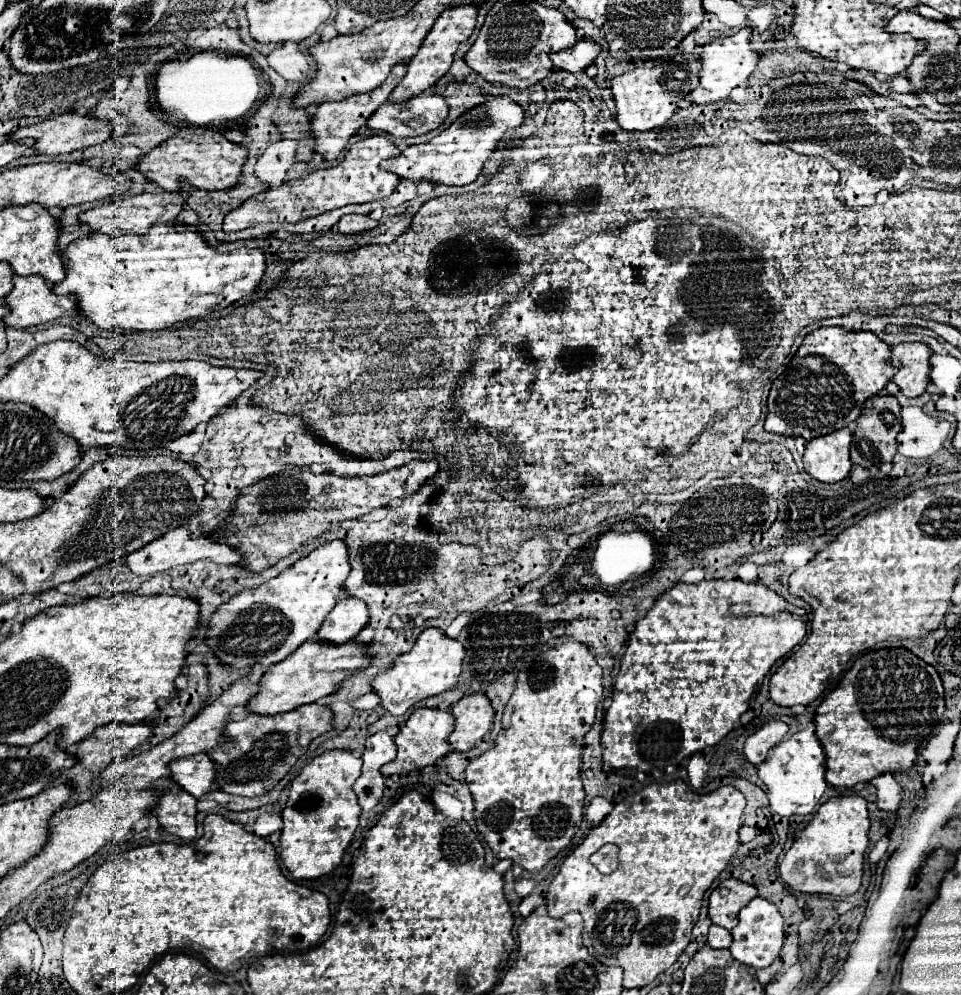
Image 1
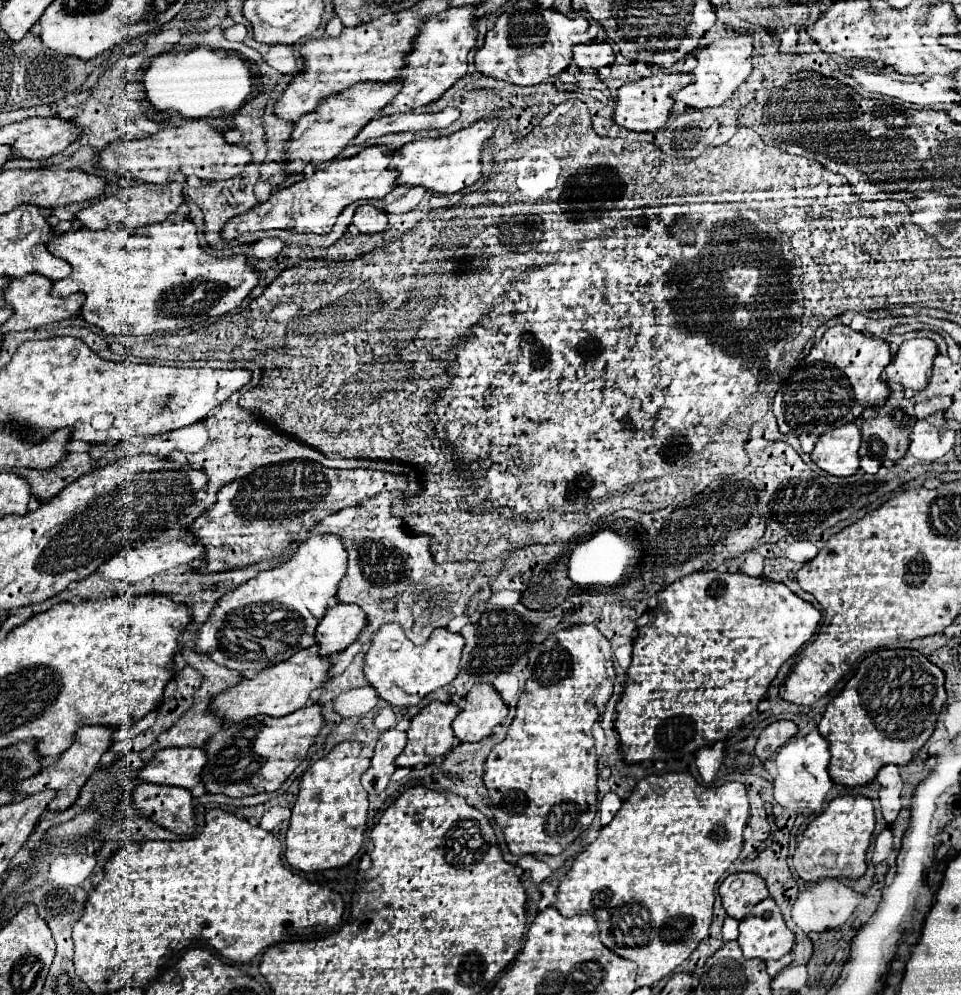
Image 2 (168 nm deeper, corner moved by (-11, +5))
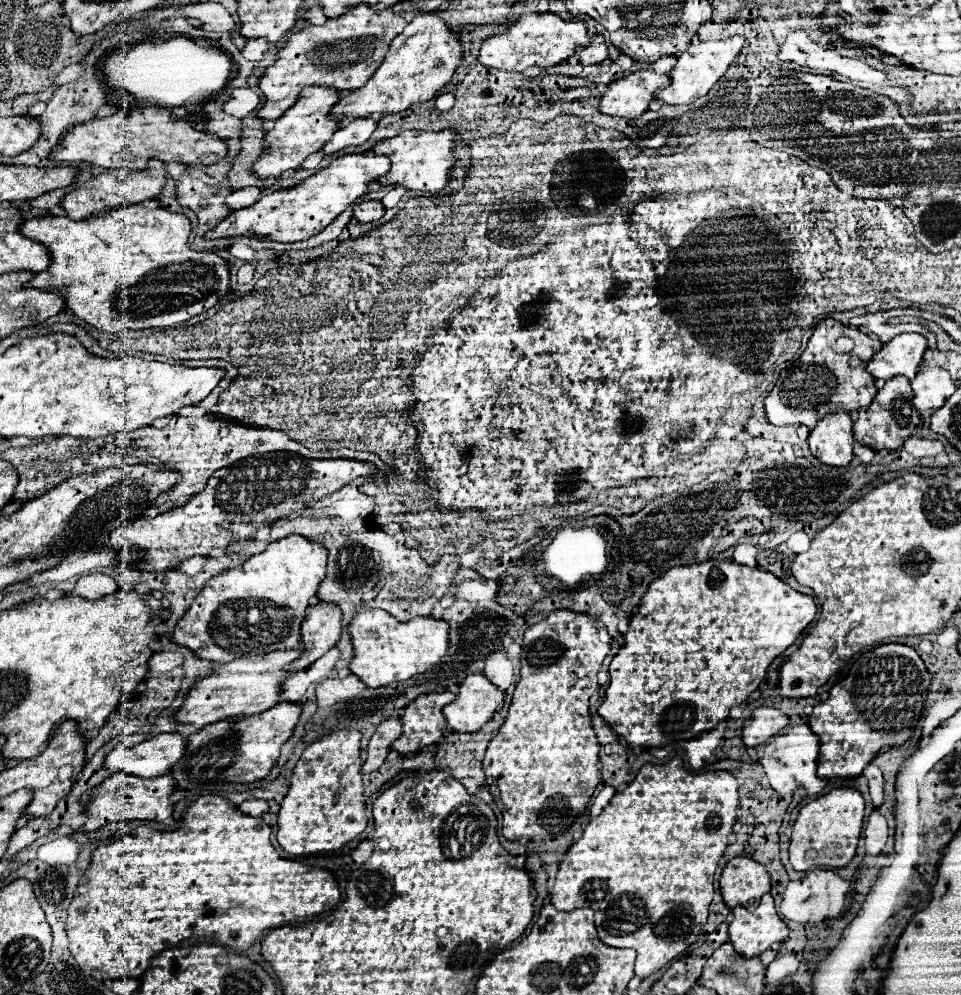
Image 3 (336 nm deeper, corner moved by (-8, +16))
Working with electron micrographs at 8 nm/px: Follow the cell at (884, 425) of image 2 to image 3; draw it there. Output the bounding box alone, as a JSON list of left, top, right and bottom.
[854,376,920,450]

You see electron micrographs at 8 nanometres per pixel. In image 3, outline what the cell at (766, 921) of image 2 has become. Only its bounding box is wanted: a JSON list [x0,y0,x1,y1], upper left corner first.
[728,894,790,958]

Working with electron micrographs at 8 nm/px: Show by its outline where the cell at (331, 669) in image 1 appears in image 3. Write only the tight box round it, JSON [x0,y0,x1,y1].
[176,650,302,730]

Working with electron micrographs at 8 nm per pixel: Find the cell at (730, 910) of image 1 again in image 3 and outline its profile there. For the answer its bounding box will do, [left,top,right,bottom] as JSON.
[720,858,770,908]

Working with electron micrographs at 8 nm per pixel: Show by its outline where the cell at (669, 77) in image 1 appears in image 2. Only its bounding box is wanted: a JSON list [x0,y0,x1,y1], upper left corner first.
[613,67,691,131]

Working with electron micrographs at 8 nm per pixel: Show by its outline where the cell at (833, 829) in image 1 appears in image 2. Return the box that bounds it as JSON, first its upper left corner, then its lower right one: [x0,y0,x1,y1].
[793,795,875,883]

